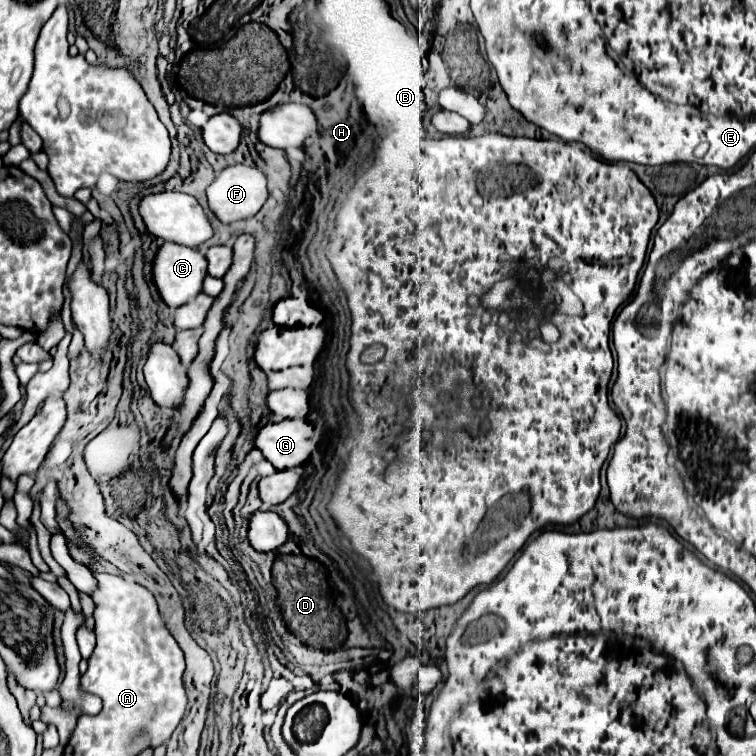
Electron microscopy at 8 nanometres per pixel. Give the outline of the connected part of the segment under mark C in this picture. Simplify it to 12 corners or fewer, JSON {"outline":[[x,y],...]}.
{"outline":[[165,242],[153,280],[171,310],[203,292],[207,258]]}

